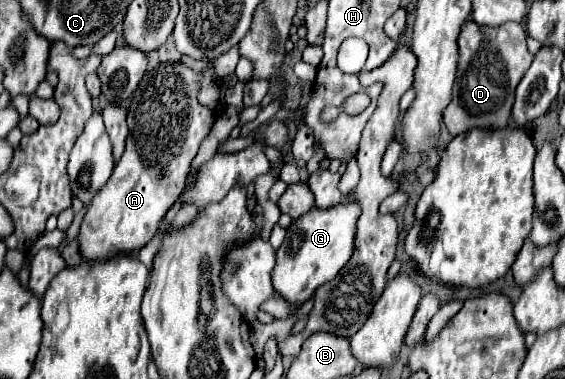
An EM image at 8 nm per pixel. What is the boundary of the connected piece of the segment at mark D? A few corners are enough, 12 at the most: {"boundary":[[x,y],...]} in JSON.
{"boundary":[[463,23],[453,137],[509,125],[533,61],[521,23]]}

